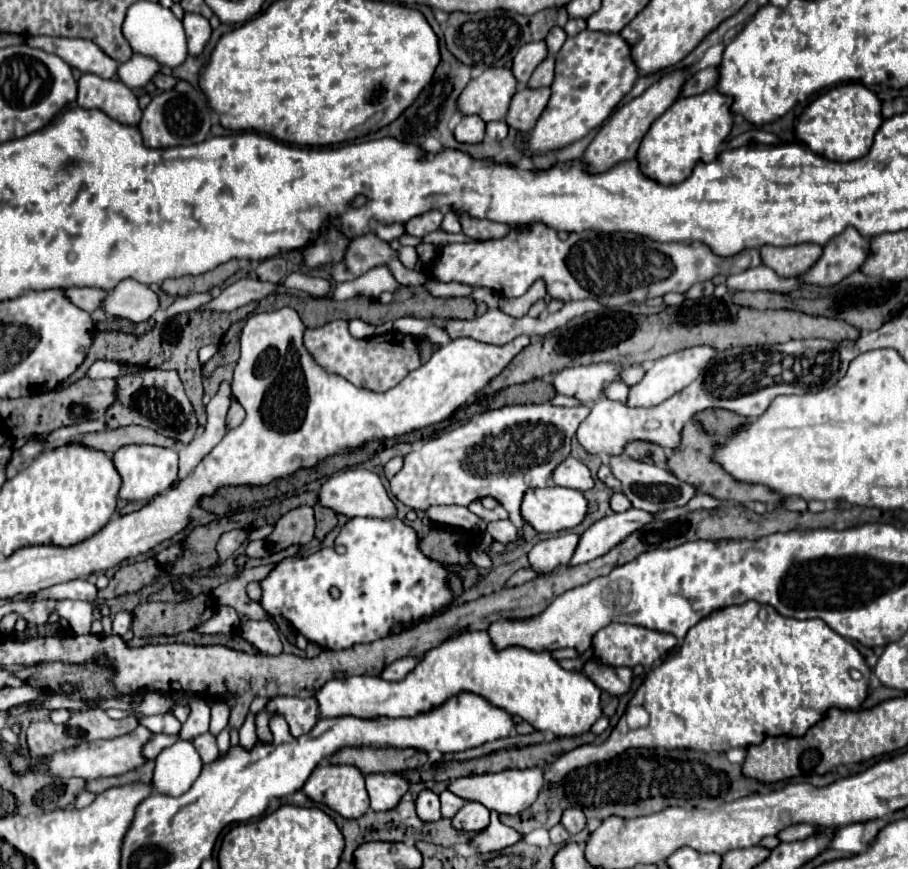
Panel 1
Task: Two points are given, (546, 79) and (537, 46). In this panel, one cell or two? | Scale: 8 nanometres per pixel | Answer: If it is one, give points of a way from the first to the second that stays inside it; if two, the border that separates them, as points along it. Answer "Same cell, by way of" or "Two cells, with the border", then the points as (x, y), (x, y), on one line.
Two cells, with the border (527, 86), (534, 69), (549, 54)

